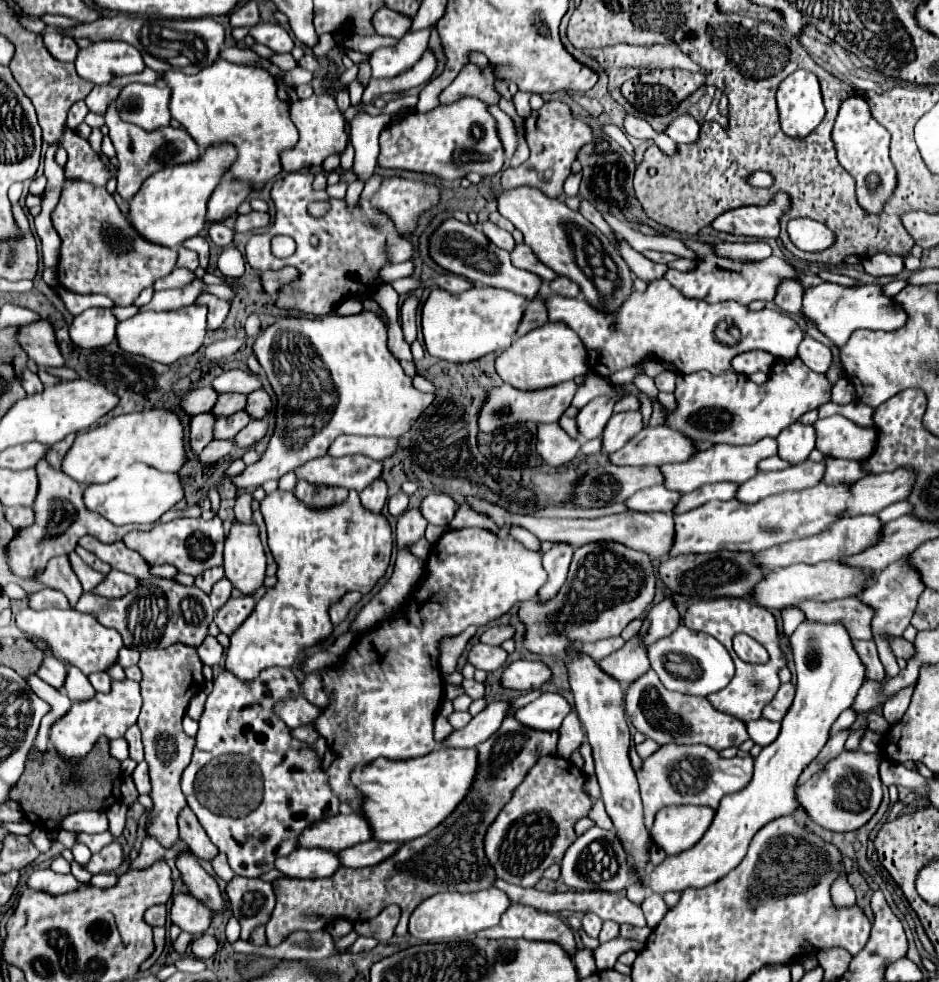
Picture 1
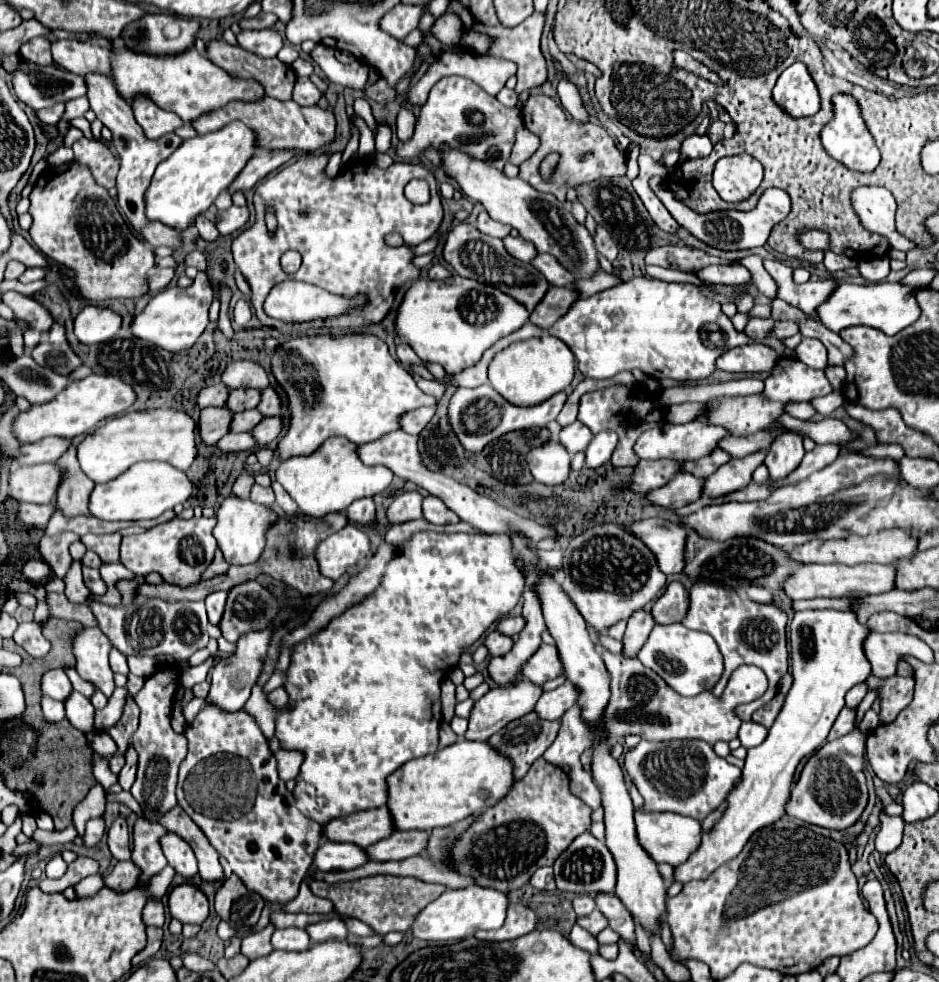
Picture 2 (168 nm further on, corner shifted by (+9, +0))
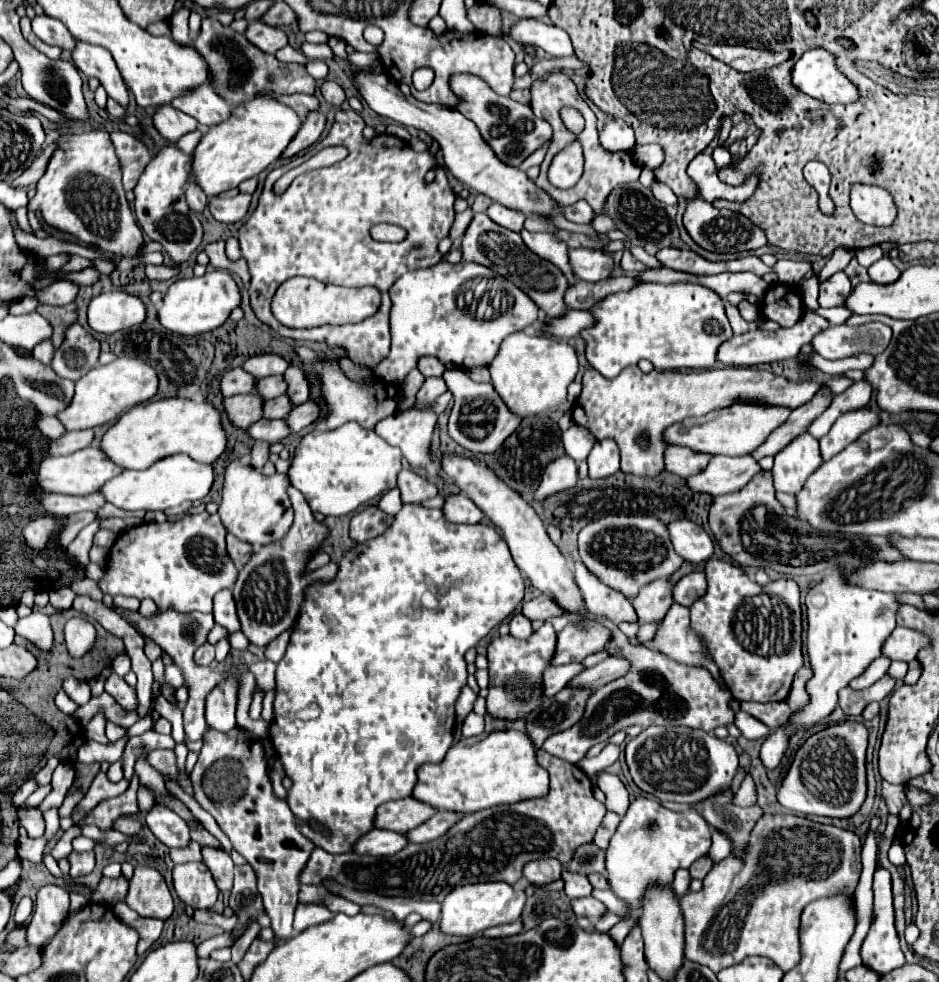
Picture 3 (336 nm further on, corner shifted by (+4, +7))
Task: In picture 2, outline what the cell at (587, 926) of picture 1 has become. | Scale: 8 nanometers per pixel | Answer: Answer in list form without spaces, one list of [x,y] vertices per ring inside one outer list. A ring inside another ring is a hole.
[[[578,896],[578,898],[574,898],[576,916],[586,916],[586,914],[590,914],[594,908],[596,908],[596,904],[594,904],[594,900],[592,900],[590,896]]]

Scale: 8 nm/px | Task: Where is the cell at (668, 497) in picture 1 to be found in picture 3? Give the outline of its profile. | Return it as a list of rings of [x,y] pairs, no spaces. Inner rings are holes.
[[[715,455],[707,465],[707,469],[699,475],[689,477],[687,483],[693,491],[717,497],[743,489],[757,473],[761,473],[761,467],[751,455],[743,457]]]

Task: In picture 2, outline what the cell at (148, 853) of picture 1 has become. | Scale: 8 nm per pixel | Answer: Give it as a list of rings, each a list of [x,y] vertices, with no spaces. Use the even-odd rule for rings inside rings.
[[[122,860],[114,866],[114,870],[108,876],[104,876],[104,884],[116,892],[126,892],[136,886],[140,872],[142,870],[138,870],[138,866],[134,866],[132,860]]]

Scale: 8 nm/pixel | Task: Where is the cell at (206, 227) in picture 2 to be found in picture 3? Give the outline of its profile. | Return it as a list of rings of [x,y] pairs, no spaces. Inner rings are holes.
[[[189,179],[187,183],[187,205],[193,211],[203,211],[207,207],[207,195],[203,195],[203,189],[195,183],[195,179]]]

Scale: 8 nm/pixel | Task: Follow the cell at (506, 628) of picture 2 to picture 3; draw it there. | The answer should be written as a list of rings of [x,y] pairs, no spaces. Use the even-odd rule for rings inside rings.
[[[539,595],[527,603],[523,603],[521,607],[521,613],[527,615],[531,621],[547,621],[551,617],[559,617],[559,615],[565,615],[565,611],[555,603],[555,599],[551,599],[551,595]]]

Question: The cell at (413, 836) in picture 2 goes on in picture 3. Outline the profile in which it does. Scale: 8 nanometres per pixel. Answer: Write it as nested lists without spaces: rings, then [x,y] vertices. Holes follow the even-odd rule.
[[[437,811],[429,821],[425,821],[423,825],[415,827],[413,831],[407,833],[411,843],[425,843],[425,841],[435,841],[441,835],[445,835],[457,821],[461,819],[459,813],[453,811]]]

